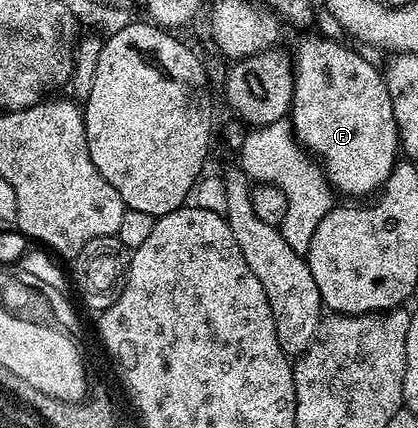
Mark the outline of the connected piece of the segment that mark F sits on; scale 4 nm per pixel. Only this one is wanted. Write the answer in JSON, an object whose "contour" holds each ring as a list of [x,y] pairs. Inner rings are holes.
{"contour":[[[313,34],[304,35],[307,37],[293,51],[295,85],[289,123],[295,129],[295,137],[317,158],[327,183],[336,193],[344,192],[347,196],[378,193],[395,169],[401,152],[397,122],[393,118],[393,102],[389,98],[384,73],[380,69],[378,72],[361,53],[346,48],[341,41],[309,35]]]}

